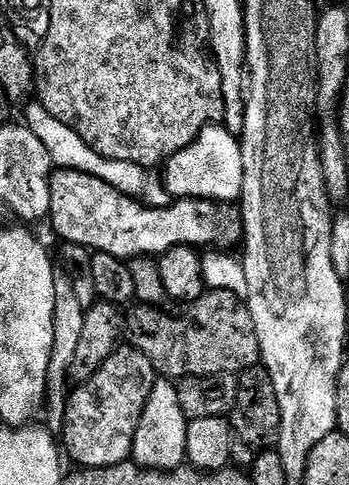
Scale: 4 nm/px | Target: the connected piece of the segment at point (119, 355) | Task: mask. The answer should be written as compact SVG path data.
M117 348L108 359L92 371L93 374L77 392L68 395L63 427L65 426L64 449L69 449L71 457L77 461L76 465L81 468L94 466L118 466L126 461L133 452L133 437L141 421L141 413L149 401L149 388L154 381L155 374L147 368L142 355L136 349L122 350Z

